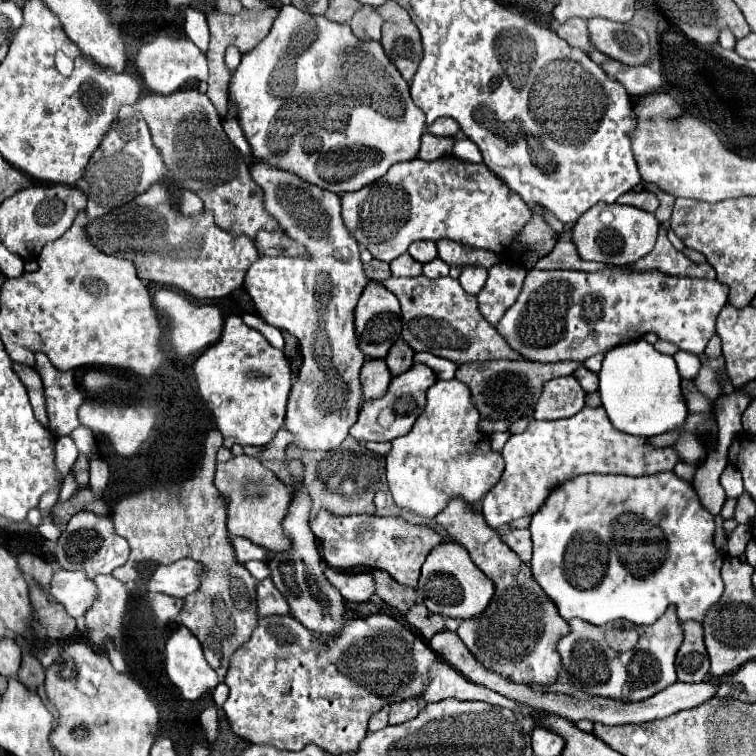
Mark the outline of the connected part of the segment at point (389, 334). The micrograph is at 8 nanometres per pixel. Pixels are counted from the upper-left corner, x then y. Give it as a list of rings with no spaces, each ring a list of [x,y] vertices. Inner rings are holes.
[[[368,283],[364,287],[360,299],[358,299],[354,317],[356,317],[356,337],[358,337],[358,343],[360,343],[360,351],[368,359],[386,357],[392,343],[396,343],[400,339],[400,331],[402,331],[400,305],[398,305],[398,299],[394,297],[394,293],[390,293],[388,289],[384,289],[378,283]]]

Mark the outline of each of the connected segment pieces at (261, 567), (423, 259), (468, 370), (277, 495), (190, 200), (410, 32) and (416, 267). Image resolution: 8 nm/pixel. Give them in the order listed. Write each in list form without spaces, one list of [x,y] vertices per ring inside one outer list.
[[[248,561],[244,567],[246,567],[258,581],[264,579],[264,577],[270,577],[270,567],[266,565],[266,561]]]
[[[416,241],[416,243],[412,243],[412,247],[408,247],[408,253],[420,263],[428,263],[428,261],[436,259],[436,255],[438,255],[434,241]]]
[[[502,359],[502,361],[484,361],[484,363],[464,363],[456,371],[456,379],[468,385],[472,401],[482,419],[490,421],[508,421],[514,423],[522,417],[532,417],[534,405],[540,399],[540,391],[548,379],[572,375],[580,363],[532,363],[526,359]]]
[[[240,455],[232,457],[230,461],[216,465],[214,475],[214,487],[224,495],[228,501],[228,531],[230,535],[246,537],[262,547],[266,547],[272,553],[288,551],[290,541],[282,531],[280,521],[284,519],[288,511],[288,503],[292,499],[292,489],[284,485],[270,469],[266,469],[258,459]]]
[[[182,191],[182,203],[180,203],[180,211],[184,215],[196,215],[202,211],[202,199],[192,195],[192,191]]]
[[[388,1],[380,5],[376,11],[384,19],[380,43],[388,59],[396,65],[396,69],[410,85],[416,67],[422,59],[422,43],[418,27],[412,23],[408,11],[404,11],[404,7],[400,7],[396,1]]]
[[[408,253],[396,257],[390,263],[390,269],[392,269],[392,277],[418,277],[418,275],[422,275],[422,265],[416,263]]]

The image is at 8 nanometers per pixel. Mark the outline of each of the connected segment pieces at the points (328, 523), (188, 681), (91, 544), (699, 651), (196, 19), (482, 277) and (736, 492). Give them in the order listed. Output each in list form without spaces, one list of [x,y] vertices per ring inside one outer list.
[[[320,511],[310,523],[312,533],[322,543],[322,557],[334,569],[348,567],[370,567],[388,571],[398,583],[416,587],[420,565],[424,563],[428,551],[444,541],[440,533],[432,527],[408,523],[402,517],[378,517],[378,515],[348,515],[336,517],[328,511]]]
[[[178,629],[166,641],[166,675],[182,698],[195,701],[218,684],[218,675],[204,659],[198,639],[188,629]]]
[[[92,511],[76,513],[66,523],[66,529],[56,543],[56,561],[64,569],[84,571],[90,579],[94,579],[96,575],[108,575],[116,567],[122,567],[128,561],[128,555],[130,555],[128,541],[114,531],[110,517],[98,517]]]
[[[684,621],[682,623],[684,641],[676,655],[676,673],[678,681],[700,683],[706,679],[710,661],[706,659],[706,647],[702,641],[702,623]]]
[[[188,7],[188,9],[186,9],[184,29],[186,29],[188,39],[190,39],[202,53],[206,53],[210,41],[210,32],[208,23],[206,23],[206,17],[204,17],[200,11]]]
[[[468,265],[462,269],[462,275],[460,275],[460,285],[464,287],[466,293],[470,295],[478,295],[478,291],[484,287],[486,283],[486,275],[488,275],[488,269],[486,267],[480,267],[480,265]]]
[[[728,465],[724,469],[724,473],[720,475],[720,485],[724,487],[726,491],[726,497],[740,497],[744,493],[744,487],[742,487],[742,475],[740,471],[734,467],[734,465]]]

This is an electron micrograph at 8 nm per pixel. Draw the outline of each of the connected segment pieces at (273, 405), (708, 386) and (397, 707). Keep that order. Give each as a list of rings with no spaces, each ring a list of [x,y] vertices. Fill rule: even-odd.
[[[230,315],[224,321],[222,337],[210,345],[194,363],[194,377],[198,381],[198,389],[208,409],[212,411],[214,423],[224,439],[234,439],[238,445],[268,445],[276,431],[284,423],[286,401],[290,395],[290,365],[280,349],[274,349],[260,331],[248,327],[238,315]]]
[[[700,357],[702,359],[702,369],[698,373],[698,377],[694,379],[694,385],[698,387],[700,393],[704,393],[710,401],[714,401],[718,395],[722,395],[720,383],[716,379],[716,371],[724,369],[724,357],[718,359],[708,359],[708,357]]]
[[[406,699],[406,701],[394,703],[390,707],[390,725],[398,725],[408,719],[414,719],[418,715],[418,711],[420,711],[420,707],[418,707],[416,699]]]

